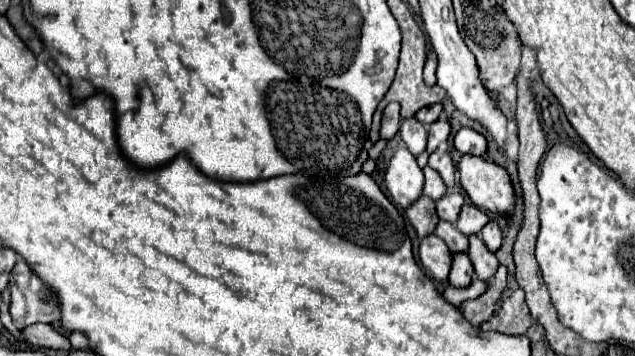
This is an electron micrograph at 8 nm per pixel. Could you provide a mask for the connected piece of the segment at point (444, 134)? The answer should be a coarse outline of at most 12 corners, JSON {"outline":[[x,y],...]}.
{"outline":[[440,116],[428,130],[428,154],[448,140],[450,124]]}

